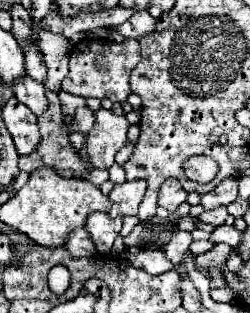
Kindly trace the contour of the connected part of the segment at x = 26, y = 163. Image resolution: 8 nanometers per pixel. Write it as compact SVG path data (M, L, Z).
M52 91L48 93L48 99L50 99L50 111L46 111L46 115L38 117L38 127L40 127L42 139L40 139L38 147L34 149L34 153L20 157L18 167L26 173L32 173L40 165L48 165L48 167L58 167L58 169L70 169L70 171L86 177L90 173L90 167L82 159L82 155L76 149L72 149L68 129L66 129L64 121L60 119L60 115L62 115L60 99Z

